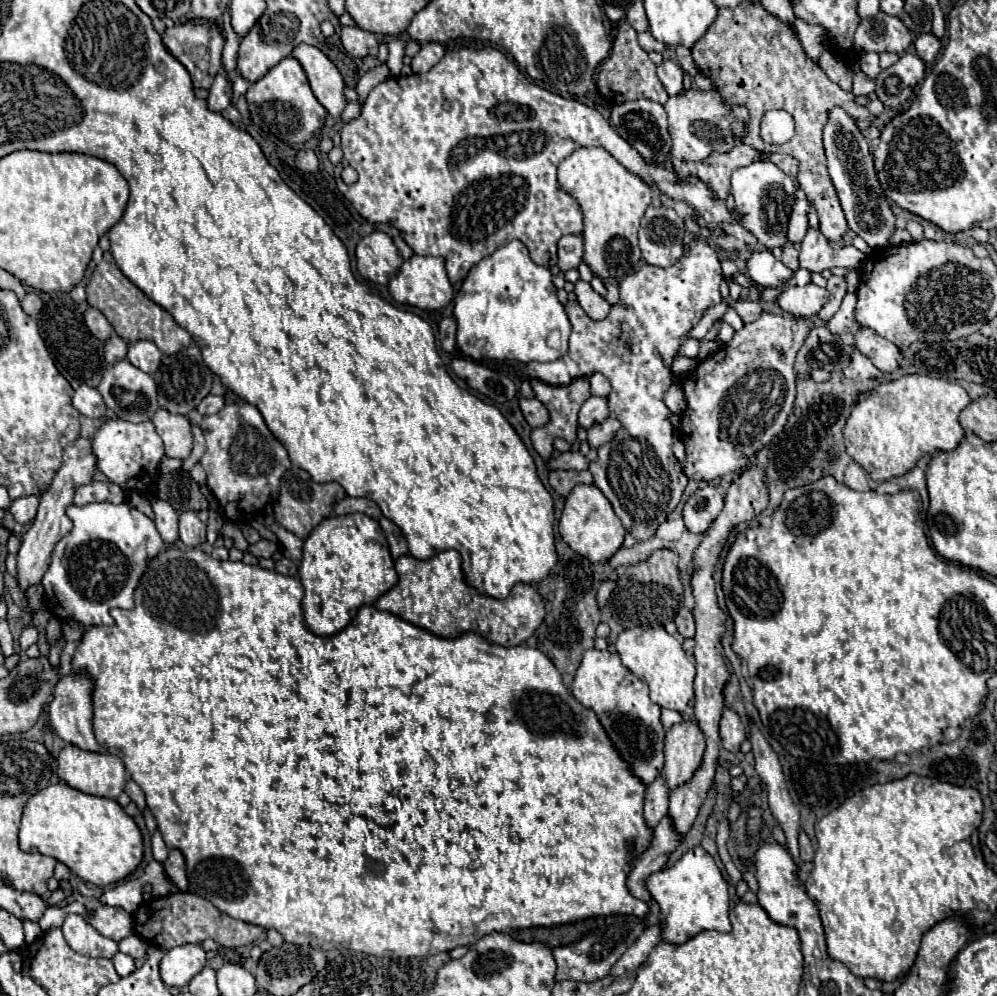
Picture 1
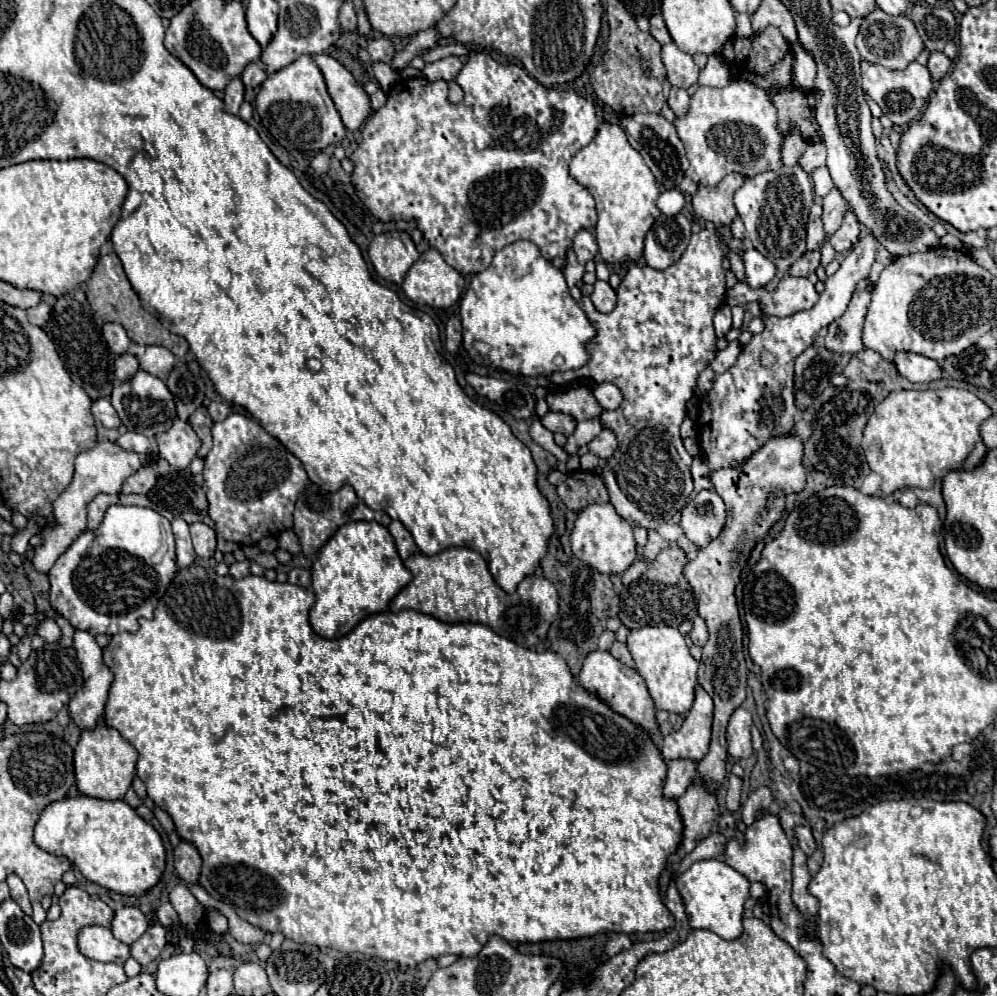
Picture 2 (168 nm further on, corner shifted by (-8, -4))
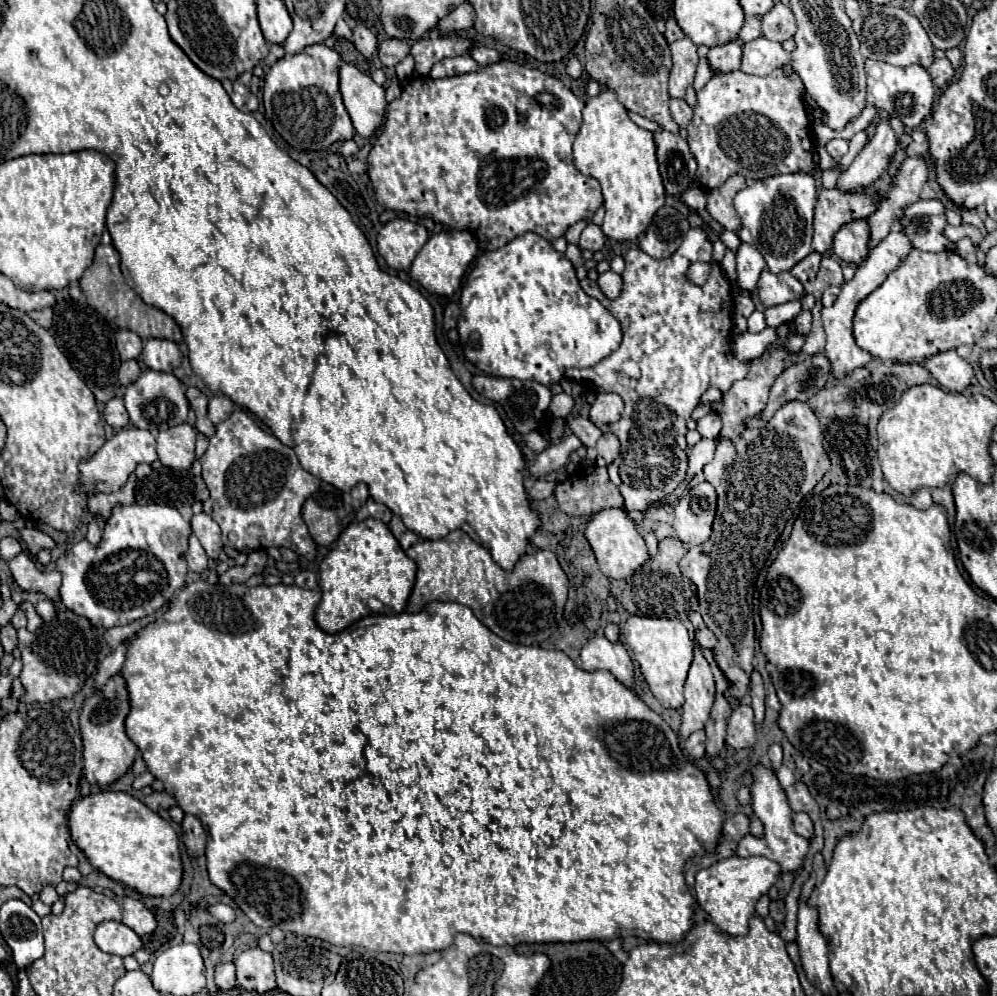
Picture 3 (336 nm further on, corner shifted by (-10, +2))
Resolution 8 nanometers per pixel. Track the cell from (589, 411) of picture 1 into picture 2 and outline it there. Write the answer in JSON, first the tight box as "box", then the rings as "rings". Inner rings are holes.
{"box":[563,419,603,455],"rings":[[[599,419],[577,423],[577,429],[575,429],[575,433],[573,433],[571,437],[567,437],[567,443],[563,445],[563,451],[565,451],[567,455],[577,453],[577,449],[583,447],[583,445],[587,445],[589,441],[593,441],[593,437],[597,437],[597,435],[601,433],[601,429],[603,429],[603,427],[601,427]]]}

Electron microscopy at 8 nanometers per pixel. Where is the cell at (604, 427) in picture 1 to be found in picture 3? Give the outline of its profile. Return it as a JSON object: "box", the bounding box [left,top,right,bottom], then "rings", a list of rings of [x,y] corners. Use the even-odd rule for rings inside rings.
{"box":[597,431,619,463],"rings":[[[609,431],[609,433],[603,433],[597,441],[597,453],[607,461],[611,463],[617,455],[619,455],[619,439]]]}

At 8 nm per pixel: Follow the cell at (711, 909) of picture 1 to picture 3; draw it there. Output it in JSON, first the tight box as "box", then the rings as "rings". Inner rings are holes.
{"box":[695,857,779,935],"rings":[[[729,857],[723,861],[713,863],[707,869],[699,869],[695,875],[695,895],[697,895],[697,905],[707,913],[707,919],[715,923],[721,931],[729,935],[747,935],[747,921],[755,911],[755,901],[769,891],[769,887],[775,883],[779,877],[779,865],[775,861],[769,861],[765,857]]]}

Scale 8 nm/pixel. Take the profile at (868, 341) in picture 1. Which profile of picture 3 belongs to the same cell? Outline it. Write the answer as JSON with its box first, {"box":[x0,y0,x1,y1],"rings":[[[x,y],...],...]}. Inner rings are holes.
{"box":[921,351,973,391],"rings":[[[943,351],[921,361],[921,365],[947,389],[963,391],[971,385],[973,367],[963,361],[955,351]]]}

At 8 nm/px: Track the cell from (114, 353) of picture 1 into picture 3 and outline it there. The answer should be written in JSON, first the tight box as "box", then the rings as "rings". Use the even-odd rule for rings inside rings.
{"box":[119,359,141,387],"rings":[[[135,359],[123,361],[119,367],[119,383],[125,387],[125,385],[133,383],[139,377],[139,373],[141,373],[141,369],[139,369],[139,363]]]}

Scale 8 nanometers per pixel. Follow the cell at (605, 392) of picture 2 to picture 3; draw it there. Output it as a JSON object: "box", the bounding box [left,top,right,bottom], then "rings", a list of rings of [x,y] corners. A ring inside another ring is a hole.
{"box":[589,393,623,425],"rings":[[[599,393],[593,407],[591,407],[591,415],[589,419],[595,425],[609,425],[613,421],[617,421],[623,413],[623,399],[617,393]]]}

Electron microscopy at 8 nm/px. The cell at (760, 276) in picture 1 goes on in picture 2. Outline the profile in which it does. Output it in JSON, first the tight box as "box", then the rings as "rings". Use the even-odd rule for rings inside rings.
{"box":[743,249,775,289],"rings":[[[747,249],[743,253],[743,263],[745,263],[745,283],[751,289],[765,287],[775,277],[775,265],[755,249]]]}

